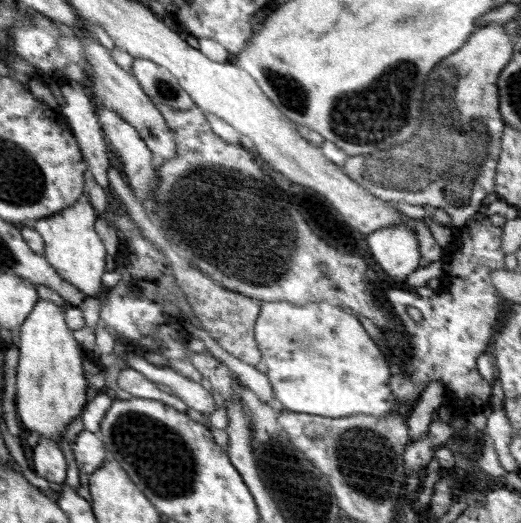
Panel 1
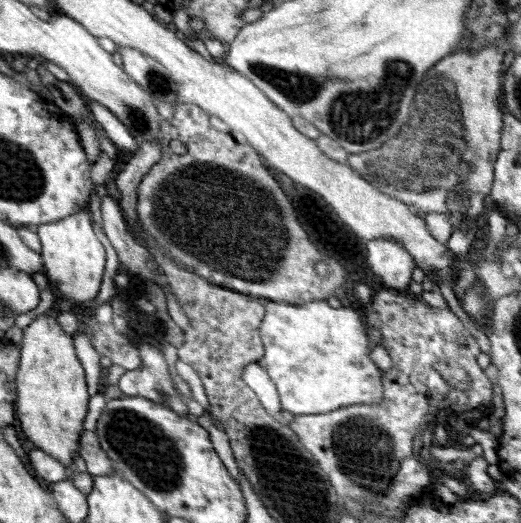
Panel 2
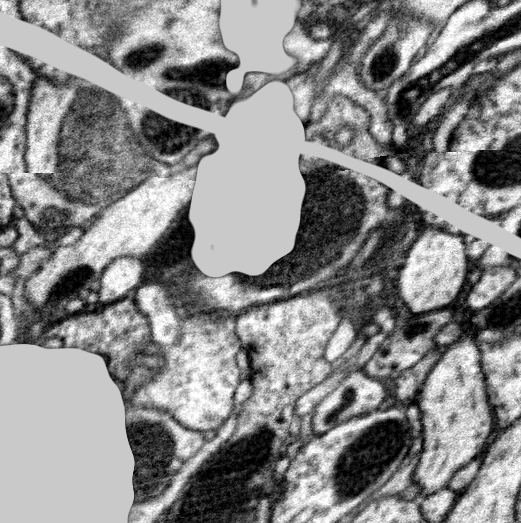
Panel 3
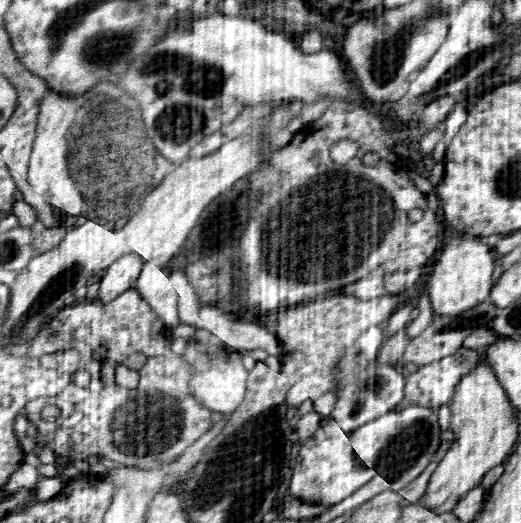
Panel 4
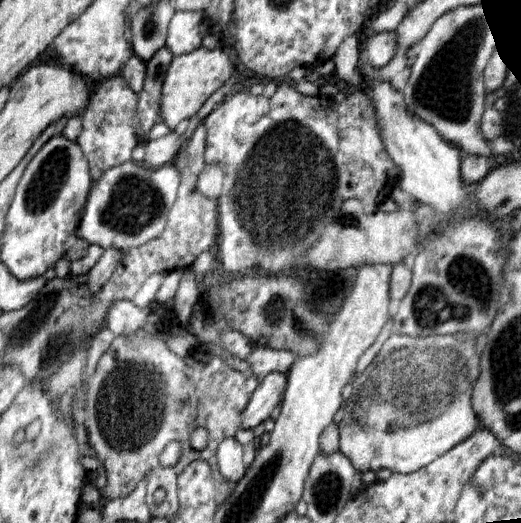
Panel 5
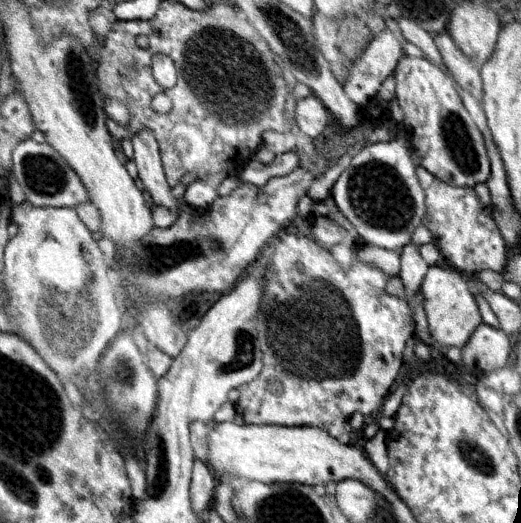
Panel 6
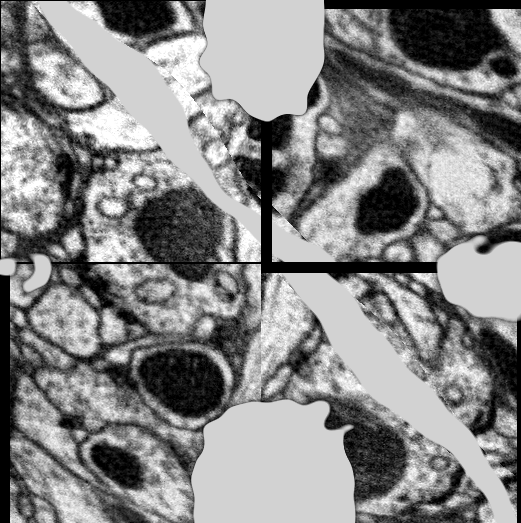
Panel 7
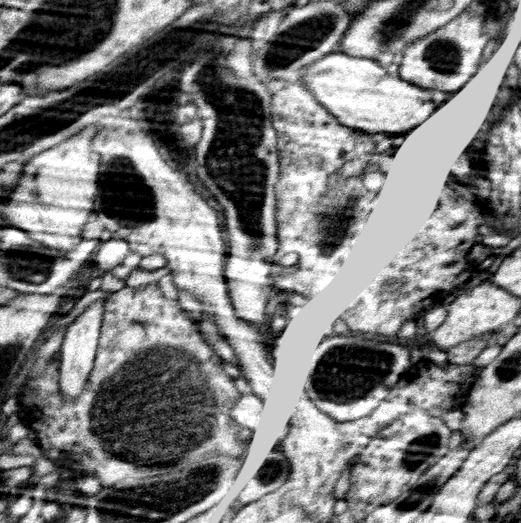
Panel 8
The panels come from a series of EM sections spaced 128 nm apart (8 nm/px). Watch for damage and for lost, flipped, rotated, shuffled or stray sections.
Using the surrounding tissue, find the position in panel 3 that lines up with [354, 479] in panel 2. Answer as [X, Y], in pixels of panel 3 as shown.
[146, 497]

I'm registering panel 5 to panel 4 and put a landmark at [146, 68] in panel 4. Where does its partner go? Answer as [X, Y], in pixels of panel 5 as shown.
[488, 326]

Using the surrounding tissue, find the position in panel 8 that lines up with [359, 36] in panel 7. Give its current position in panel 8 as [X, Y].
[148, 25]

